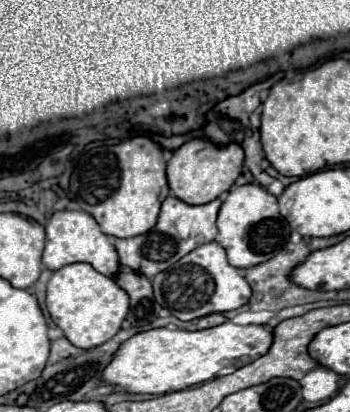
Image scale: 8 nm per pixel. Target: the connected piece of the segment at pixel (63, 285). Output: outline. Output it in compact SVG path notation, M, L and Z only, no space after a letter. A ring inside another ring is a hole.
M69 264L61 270L53 272L49 284L47 284L47 310L51 314L51 320L63 330L65 338L81 348L91 350L93 346L105 344L117 330L121 330L121 324L129 312L129 296L125 290L121 290L115 280L99 274L89 264Z

